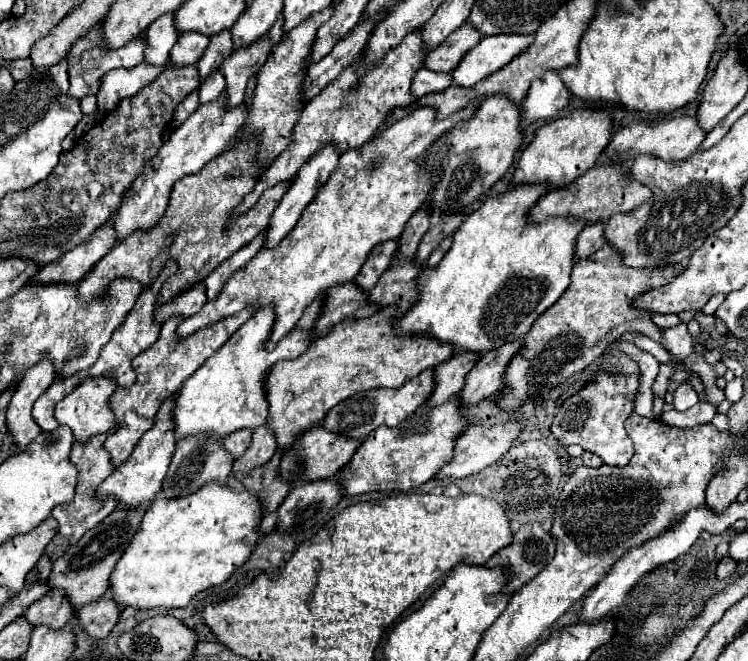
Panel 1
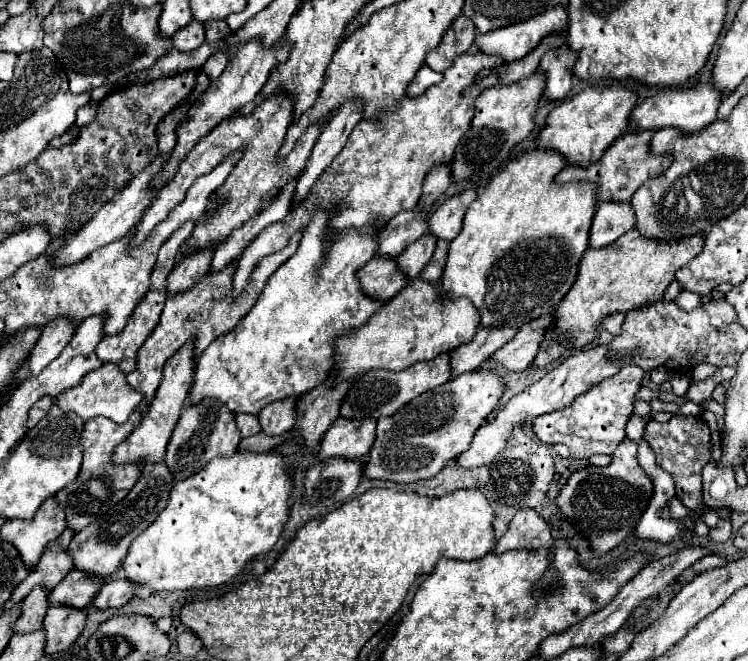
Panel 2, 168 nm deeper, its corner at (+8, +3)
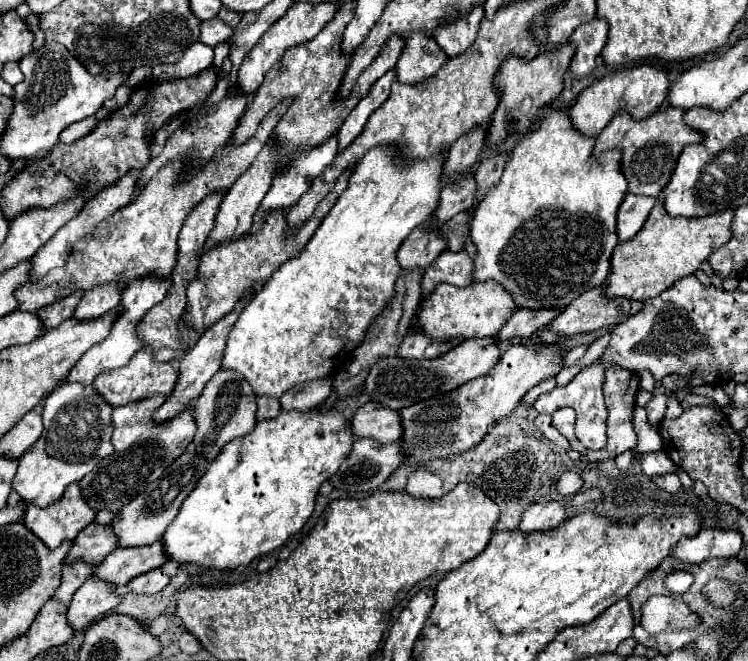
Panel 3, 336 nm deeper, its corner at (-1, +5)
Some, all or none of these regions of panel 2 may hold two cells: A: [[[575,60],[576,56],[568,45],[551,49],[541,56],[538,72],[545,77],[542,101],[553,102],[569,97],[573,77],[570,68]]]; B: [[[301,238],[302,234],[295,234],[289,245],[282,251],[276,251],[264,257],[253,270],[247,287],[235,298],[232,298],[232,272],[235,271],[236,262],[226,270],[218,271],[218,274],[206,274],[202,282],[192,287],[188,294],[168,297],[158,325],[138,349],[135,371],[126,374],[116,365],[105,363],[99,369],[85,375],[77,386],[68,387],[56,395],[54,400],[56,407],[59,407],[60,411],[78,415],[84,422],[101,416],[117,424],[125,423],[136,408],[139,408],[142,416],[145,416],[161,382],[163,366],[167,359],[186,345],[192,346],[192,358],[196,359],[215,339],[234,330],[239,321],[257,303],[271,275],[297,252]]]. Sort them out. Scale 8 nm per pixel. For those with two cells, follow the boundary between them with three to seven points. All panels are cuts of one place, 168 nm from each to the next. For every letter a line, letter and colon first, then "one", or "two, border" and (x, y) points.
A: one
B: two, border (126, 374), (125, 380), (142, 396), (138, 407)

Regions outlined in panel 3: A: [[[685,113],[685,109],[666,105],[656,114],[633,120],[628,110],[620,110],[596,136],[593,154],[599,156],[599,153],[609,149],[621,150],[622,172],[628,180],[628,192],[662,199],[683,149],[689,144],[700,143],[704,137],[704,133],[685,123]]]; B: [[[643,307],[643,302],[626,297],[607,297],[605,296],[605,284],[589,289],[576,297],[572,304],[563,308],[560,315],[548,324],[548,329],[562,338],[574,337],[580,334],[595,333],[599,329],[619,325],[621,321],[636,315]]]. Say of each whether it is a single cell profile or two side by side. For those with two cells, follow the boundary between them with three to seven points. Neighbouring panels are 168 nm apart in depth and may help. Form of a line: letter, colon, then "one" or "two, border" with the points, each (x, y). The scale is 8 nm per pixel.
A: one
B: one

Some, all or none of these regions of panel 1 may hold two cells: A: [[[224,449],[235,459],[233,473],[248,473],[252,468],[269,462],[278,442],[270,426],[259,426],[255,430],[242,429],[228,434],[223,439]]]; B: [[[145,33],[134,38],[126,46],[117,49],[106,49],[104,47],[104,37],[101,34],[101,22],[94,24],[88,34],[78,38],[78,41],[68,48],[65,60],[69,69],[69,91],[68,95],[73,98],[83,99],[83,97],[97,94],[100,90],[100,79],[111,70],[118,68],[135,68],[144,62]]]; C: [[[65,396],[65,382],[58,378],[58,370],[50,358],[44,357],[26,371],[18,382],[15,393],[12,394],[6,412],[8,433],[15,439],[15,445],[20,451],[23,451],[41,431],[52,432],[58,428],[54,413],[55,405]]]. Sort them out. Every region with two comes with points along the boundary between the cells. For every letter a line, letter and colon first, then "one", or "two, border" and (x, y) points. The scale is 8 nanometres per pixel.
A: two, border (253, 430), (248, 447), (235, 459)
B: one
C: two, border (57, 376), (31, 408), (32, 418), (42, 430)

